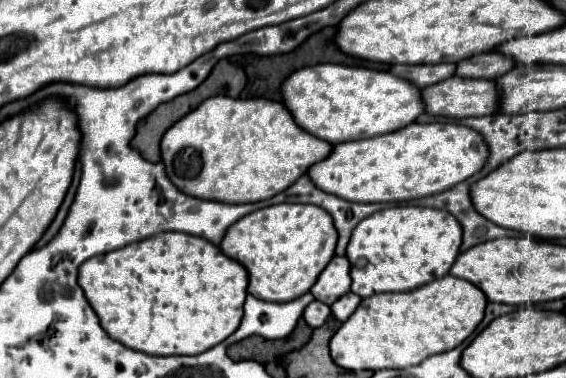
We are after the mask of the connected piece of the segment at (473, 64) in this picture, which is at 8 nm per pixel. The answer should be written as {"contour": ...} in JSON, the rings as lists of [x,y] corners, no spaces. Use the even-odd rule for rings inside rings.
{"contour":[[[490,51],[484,55],[474,55],[456,63],[458,77],[472,77],[472,79],[496,79],[508,73],[514,67],[514,61],[500,55],[498,51]]]}

